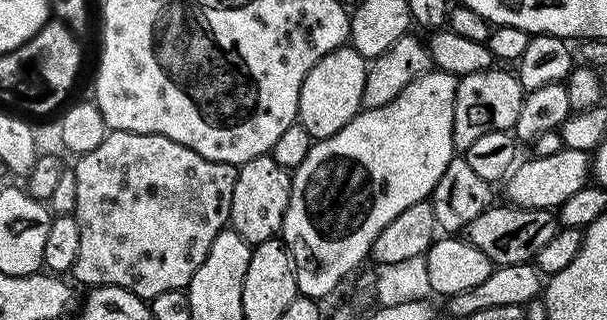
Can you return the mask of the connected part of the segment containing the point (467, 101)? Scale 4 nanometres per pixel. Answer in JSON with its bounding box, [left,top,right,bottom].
[453,66,526,153]

